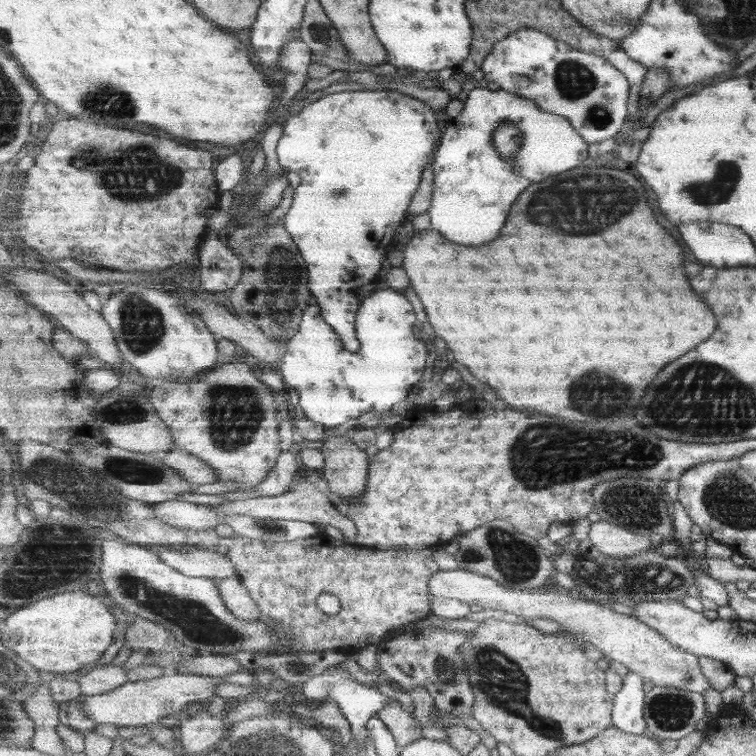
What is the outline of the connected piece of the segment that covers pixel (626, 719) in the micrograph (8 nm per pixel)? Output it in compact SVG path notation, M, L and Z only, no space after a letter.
M628 672L622 692L617 694L613 721L616 728L625 733L647 735L646 721L643 718L645 692L642 690L644 681L638 674Z

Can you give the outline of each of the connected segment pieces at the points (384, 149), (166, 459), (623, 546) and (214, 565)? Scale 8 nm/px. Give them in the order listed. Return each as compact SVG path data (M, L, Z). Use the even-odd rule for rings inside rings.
M375 89L374 91L356 90L356 92L340 92L337 94L330 94L322 98L320 102L308 104L298 114L291 116L285 120L285 132L279 143L279 158L283 166L292 171L297 172L301 176L301 184L295 189L295 199L292 210L289 211L285 219L285 228L294 236L296 244L300 246L303 256L307 260L310 272L310 289L316 298L315 303L322 307L322 315L324 320L328 323L328 328L331 332L336 332L342 336L346 348L350 352L358 352L360 350L360 338L358 338L358 311L362 309L362 299L358 294L354 294L354 290L359 288L364 289L367 284L371 284L379 280L378 272L382 272L384 268L384 259L387 257L388 251L394 250L394 238L398 234L398 230L404 226L404 223L411 219L411 206L416 193L422 186L422 181L426 172L426 168L436 160L440 142L444 138L444 131L442 131L442 123L447 123L450 128L453 119L450 114L443 110L441 114L431 104L428 104L414 96L409 96L397 91Z
M176 448L160 458L164 464L168 464L176 472L180 472L192 484L218 483L220 480L216 468L212 468L206 460L194 456L188 450Z
M604 519L593 522L590 538L604 554L624 559L648 550L652 543L646 536Z
M165 547L157 549L157 553L166 564L193 578L219 581L237 575L237 569L232 560L221 552L212 552L202 547L187 552Z

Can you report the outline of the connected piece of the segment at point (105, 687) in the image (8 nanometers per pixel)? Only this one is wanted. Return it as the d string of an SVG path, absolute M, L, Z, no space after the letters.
M113 664L95 667L88 674L78 677L84 695L109 693L130 681L126 668Z

